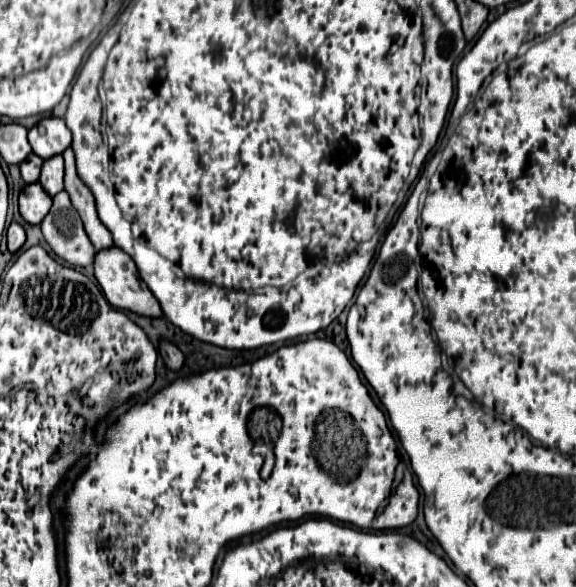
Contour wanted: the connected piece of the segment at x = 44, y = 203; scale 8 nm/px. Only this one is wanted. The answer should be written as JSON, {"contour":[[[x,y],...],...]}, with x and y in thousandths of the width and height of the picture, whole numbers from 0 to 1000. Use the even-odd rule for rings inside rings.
{"contour":[[[68,312],[40,319],[33,332],[33,363],[47,380],[68,383],[75,370],[85,363],[85,356],[89,356],[89,336]]]}

